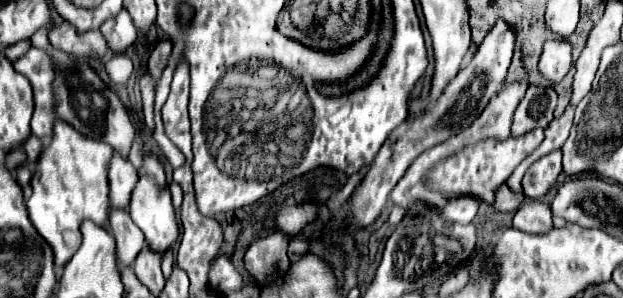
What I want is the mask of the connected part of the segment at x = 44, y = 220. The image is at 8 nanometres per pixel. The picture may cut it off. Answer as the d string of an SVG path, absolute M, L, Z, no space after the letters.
M61 120L55 122L53 140L49 146L43 148L43 154L33 170L33 194L27 200L27 210L37 232L53 248L57 268L63 268L67 260L71 260L71 256L79 250L79 226L83 220L91 220L107 228L107 218L111 210L107 166L111 162L111 156L113 148L109 148L105 142L87 140L69 124Z

